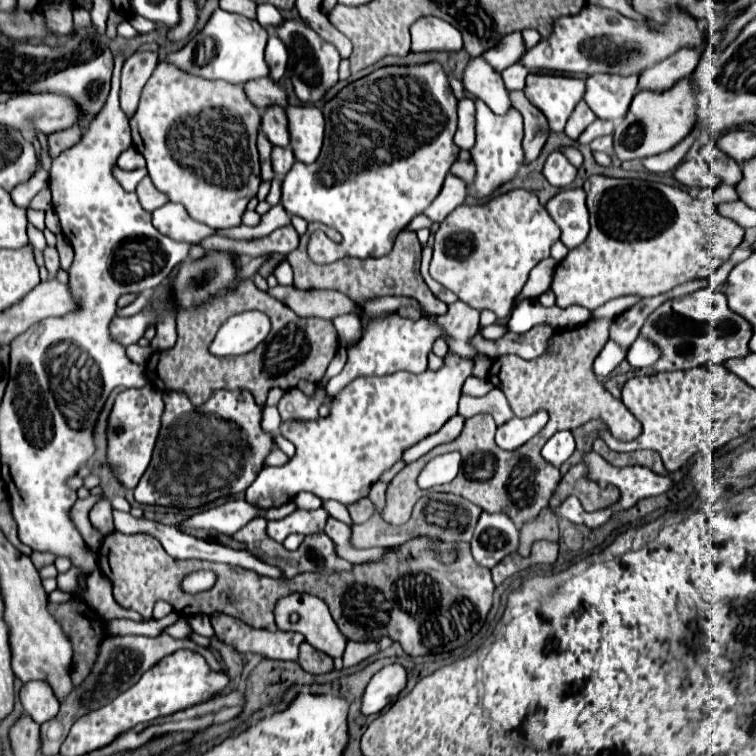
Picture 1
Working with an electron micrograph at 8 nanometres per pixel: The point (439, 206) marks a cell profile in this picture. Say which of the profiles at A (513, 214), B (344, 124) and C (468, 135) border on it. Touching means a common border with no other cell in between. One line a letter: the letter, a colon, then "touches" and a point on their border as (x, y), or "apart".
A: touches (452, 211)
B: touches (438, 194)
C: apart

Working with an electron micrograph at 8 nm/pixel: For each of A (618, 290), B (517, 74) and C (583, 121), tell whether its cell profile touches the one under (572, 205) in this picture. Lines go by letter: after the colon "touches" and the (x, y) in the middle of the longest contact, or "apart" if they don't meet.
A: touches (589, 218)
B: apart
C: apart

